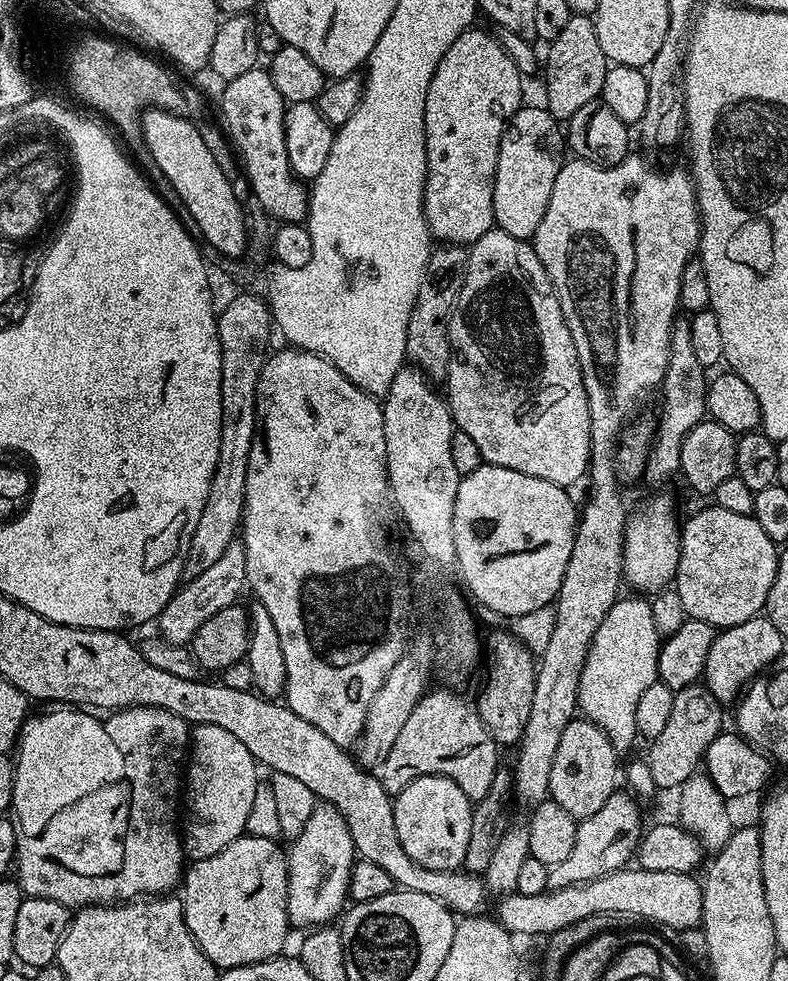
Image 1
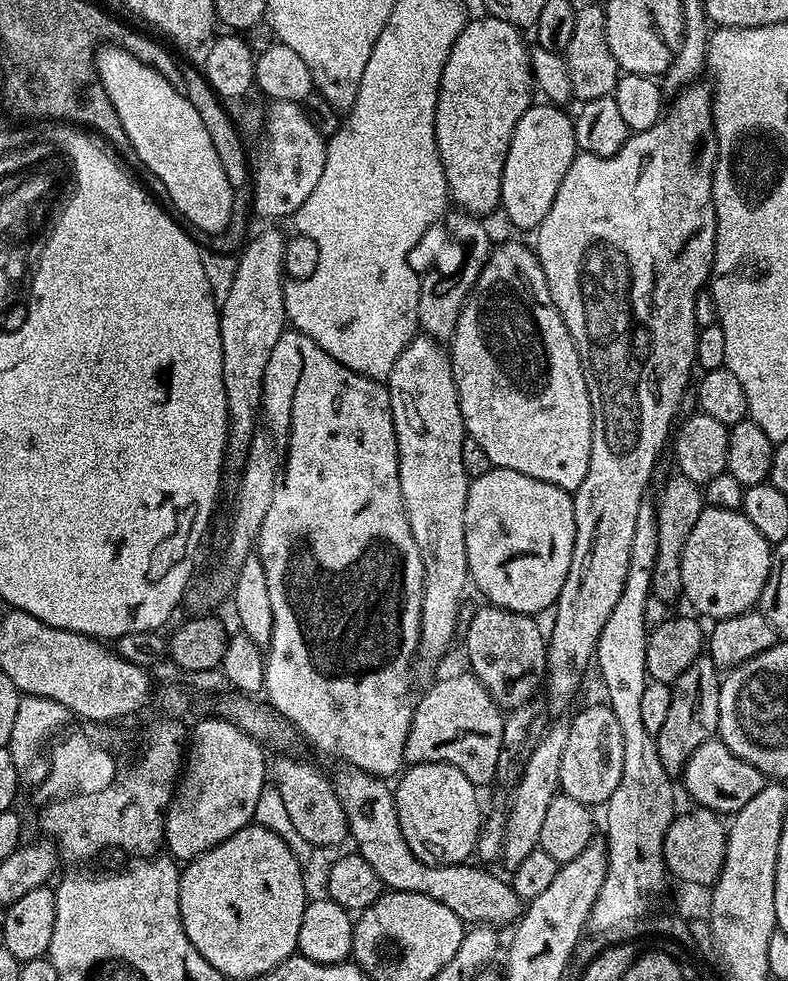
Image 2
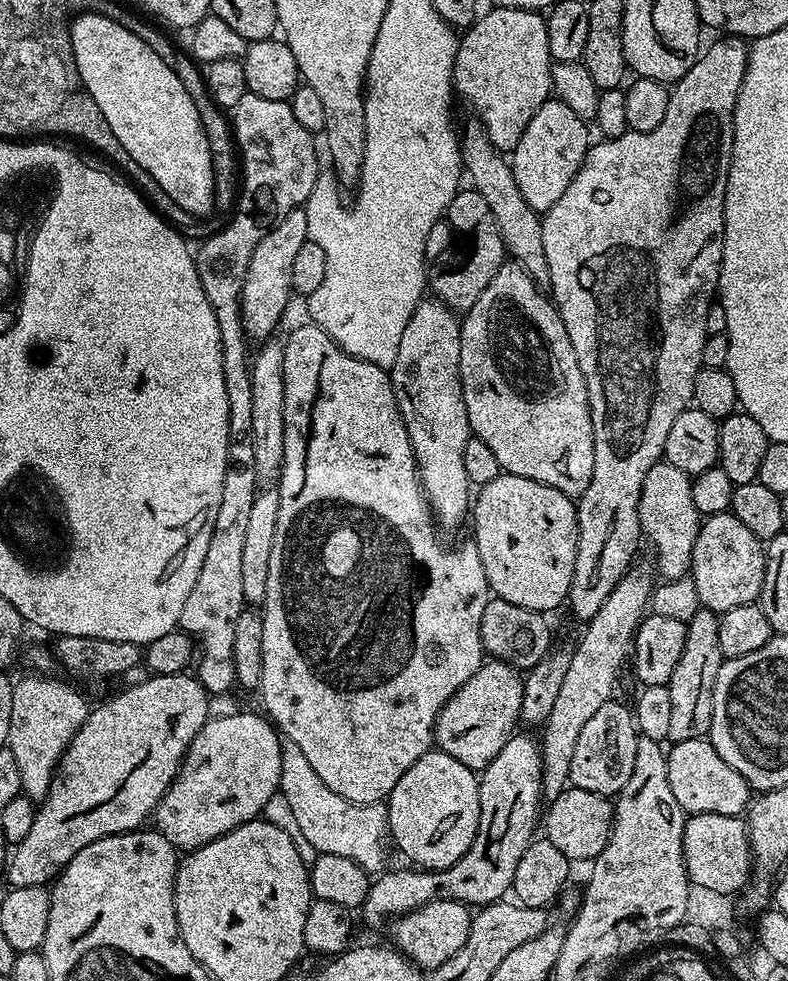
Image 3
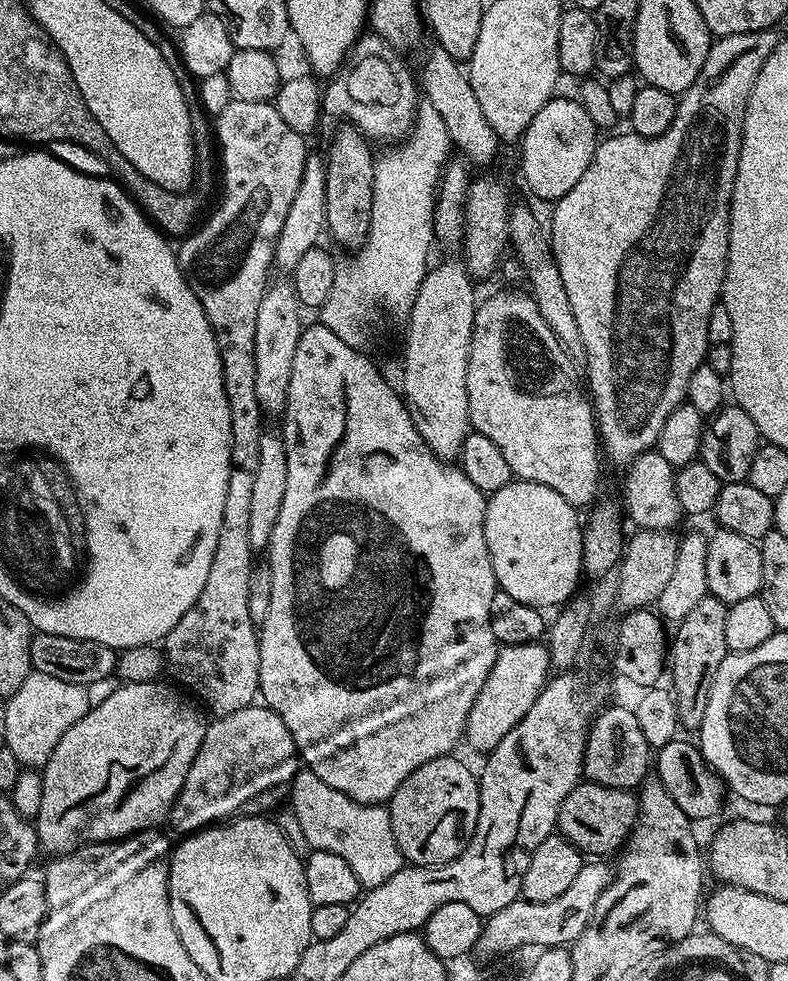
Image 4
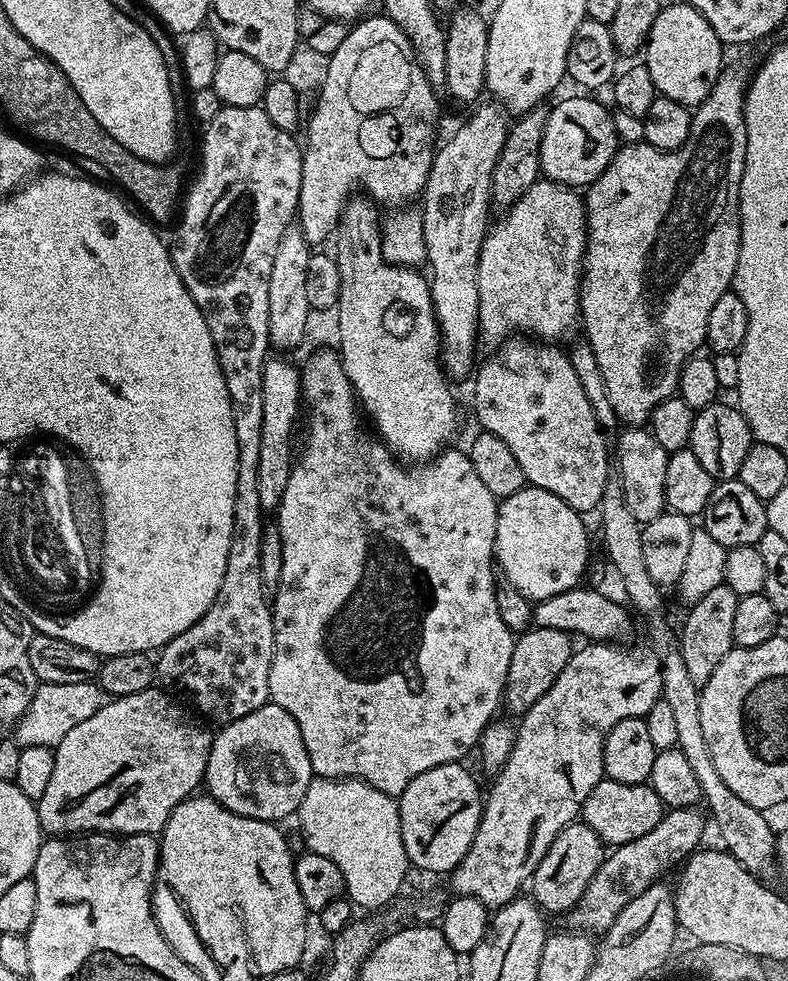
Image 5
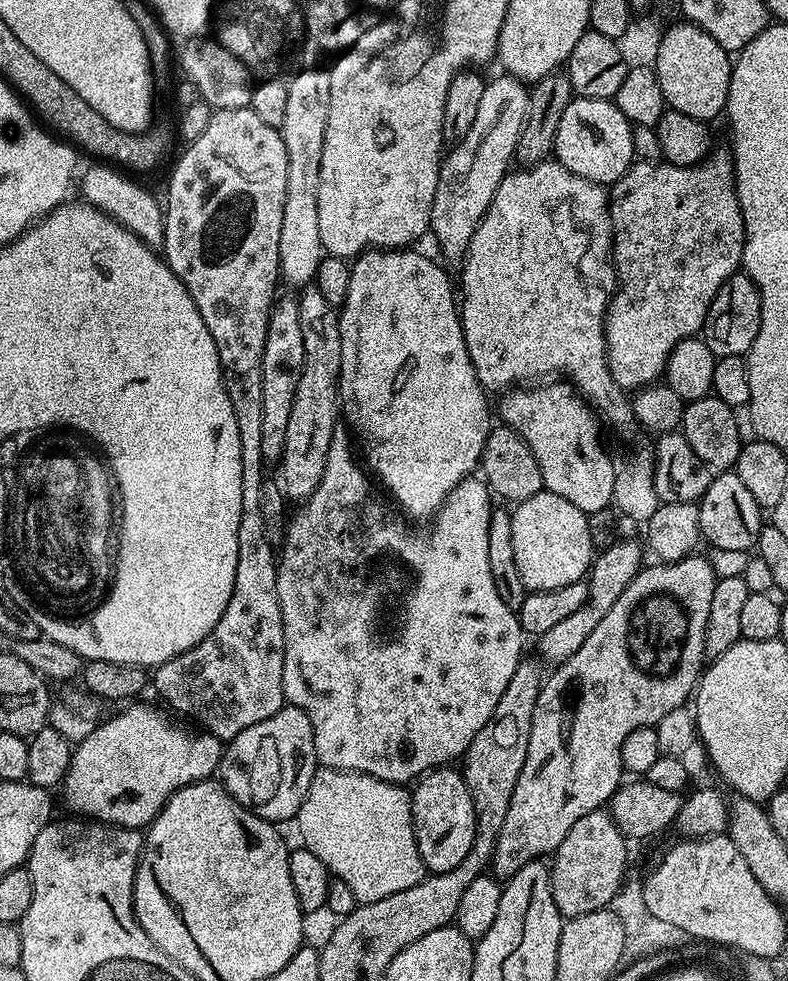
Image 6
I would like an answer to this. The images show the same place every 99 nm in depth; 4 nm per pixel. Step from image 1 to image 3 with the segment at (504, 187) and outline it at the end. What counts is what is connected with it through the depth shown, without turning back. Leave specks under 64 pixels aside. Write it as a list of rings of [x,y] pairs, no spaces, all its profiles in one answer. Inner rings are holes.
[[[550,98],[530,118],[530,126],[526,126],[526,134],[518,142],[518,146],[510,154],[510,163],[514,182],[518,182],[518,190],[522,190],[522,198],[527,205],[538,213],[546,213],[562,194],[566,194],[566,186],[574,182],[574,174],[582,166],[590,147],[588,140],[589,125],[570,106],[566,106],[559,98]]]

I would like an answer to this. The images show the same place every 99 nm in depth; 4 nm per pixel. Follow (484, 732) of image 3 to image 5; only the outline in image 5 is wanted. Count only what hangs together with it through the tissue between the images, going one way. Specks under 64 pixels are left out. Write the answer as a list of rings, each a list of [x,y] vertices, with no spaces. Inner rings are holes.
[[[529,627],[516,636],[514,654],[510,658],[510,670],[504,686],[503,703],[515,714],[523,714],[554,686],[558,674],[570,662],[574,651],[573,637],[562,630],[546,630],[545,628]]]

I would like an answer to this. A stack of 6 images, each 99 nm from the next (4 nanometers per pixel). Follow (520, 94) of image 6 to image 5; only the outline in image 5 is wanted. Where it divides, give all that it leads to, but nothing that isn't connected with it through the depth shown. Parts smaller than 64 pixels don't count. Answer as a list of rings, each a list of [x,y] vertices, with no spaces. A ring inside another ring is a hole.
[[[495,102],[487,103],[481,103],[475,109],[477,112],[445,144],[443,141],[437,147],[422,193],[424,208],[419,209],[428,255],[426,268],[430,273],[432,309],[440,327],[442,367],[452,378],[464,376],[468,371],[469,375],[477,363],[478,258],[490,227],[488,208],[492,201],[494,166],[510,127],[505,109]]]

